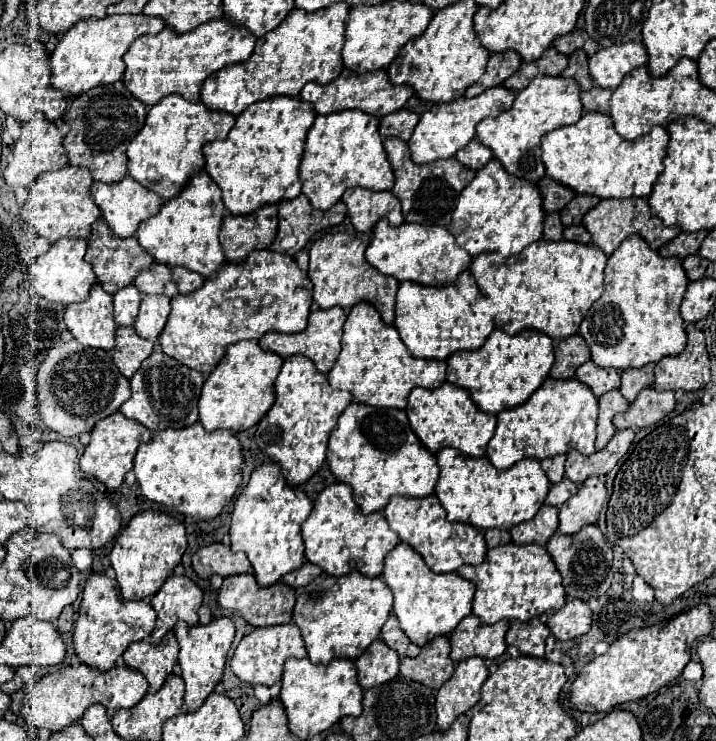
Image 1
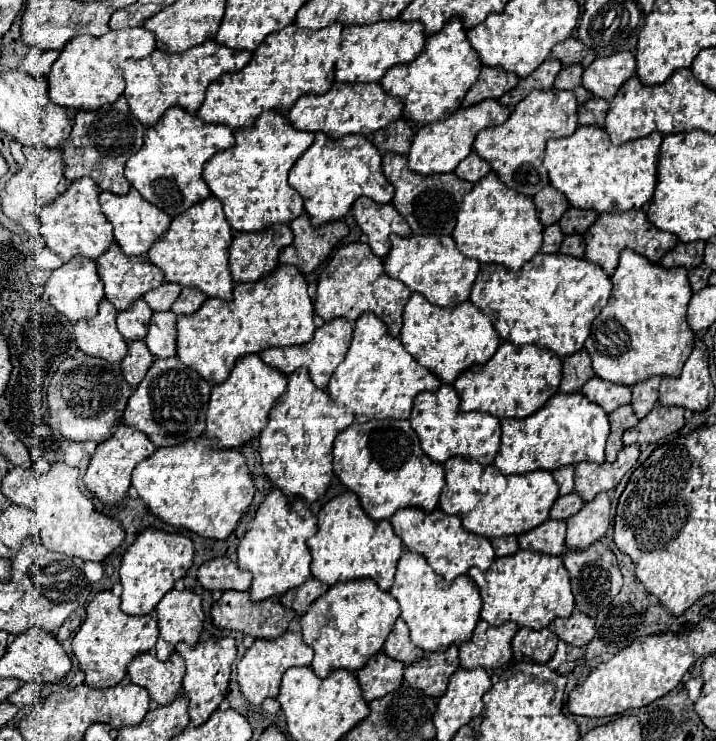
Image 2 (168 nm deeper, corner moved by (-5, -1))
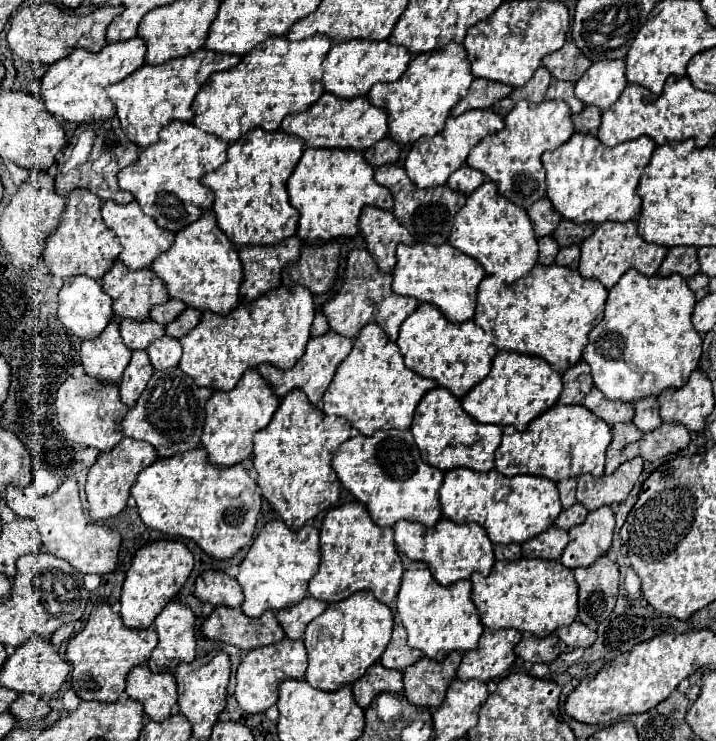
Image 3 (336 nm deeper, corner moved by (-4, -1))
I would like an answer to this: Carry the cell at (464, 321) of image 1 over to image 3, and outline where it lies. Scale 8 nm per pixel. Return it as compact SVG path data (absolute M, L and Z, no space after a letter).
M420 304L416 312L408 316L408 320L400 326L396 344L404 356L404 364L412 372L436 380L438 386L448 388L456 398L464 398L470 388L488 376L496 354L494 344L486 338L484 330L474 324L474 320L454 324L446 320L444 314L432 304Z

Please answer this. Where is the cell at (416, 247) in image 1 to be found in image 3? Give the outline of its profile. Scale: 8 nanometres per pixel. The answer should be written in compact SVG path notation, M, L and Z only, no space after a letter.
M400 244L396 250L396 258L398 264L394 268L394 282L392 282L392 290L396 294L410 296L426 304L434 304L438 310L442 310L442 314L448 320L454 322L470 320L474 316L478 284L486 276L486 272L474 258L458 252L450 244L442 244L442 246Z

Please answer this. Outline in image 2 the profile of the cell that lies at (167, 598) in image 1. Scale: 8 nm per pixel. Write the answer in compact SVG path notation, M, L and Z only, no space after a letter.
M177 590L167 592L161 602L155 606L157 622L159 622L159 638L155 644L155 656L159 660L167 660L175 650L179 640L187 644L197 644L199 632L203 628L203 610L201 596L193 590Z

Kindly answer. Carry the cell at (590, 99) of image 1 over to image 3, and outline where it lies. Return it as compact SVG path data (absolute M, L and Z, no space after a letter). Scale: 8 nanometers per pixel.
M586 106L580 114L572 114L574 130L580 134L596 136L598 126L600 126L600 116L602 116L602 112L596 106Z

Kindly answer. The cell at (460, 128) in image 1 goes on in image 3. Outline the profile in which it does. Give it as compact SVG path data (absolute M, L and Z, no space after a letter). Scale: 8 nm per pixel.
M470 110L470 112L464 112L462 116L456 116L456 118L450 116L446 120L446 128L440 134L436 134L434 138L422 138L410 148L410 152L404 160L404 170L408 172L408 176L416 184L416 188L442 186L442 184L446 184L446 180L452 172L456 172L460 166L464 166L468 152L484 136L502 130L502 126L504 126L502 116L494 114L492 110Z

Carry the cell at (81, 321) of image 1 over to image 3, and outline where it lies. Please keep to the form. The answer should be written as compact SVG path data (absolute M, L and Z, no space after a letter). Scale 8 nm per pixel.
M110 322L98 340L84 340L80 348L80 362L84 372L108 384L120 384L130 356L132 352L122 344L116 322Z

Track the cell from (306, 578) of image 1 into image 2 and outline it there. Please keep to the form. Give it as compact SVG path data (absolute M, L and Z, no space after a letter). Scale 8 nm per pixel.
M313 576L307 578L307 582L303 582L299 588L293 588L293 590L287 590L283 596L281 596L281 602L287 606L287 608L293 608L297 614L303 614L307 610L307 606L317 598L321 596L323 592L327 590L325 584L319 584L319 580L315 580Z

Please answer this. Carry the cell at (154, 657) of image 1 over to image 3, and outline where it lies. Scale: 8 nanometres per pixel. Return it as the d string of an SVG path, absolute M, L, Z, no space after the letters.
M138 666L134 668L128 678L126 678L126 694L140 702L142 708L144 708L144 714L154 720L154 722L162 722L166 718L172 716L172 708L176 706L176 680L170 672L160 672L160 674L154 674L150 672L150 668L146 666Z

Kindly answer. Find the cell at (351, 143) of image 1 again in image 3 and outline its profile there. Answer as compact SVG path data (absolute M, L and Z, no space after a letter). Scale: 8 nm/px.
M306 148L292 176L288 178L290 204L298 210L298 238L306 244L354 238L358 234L358 216L364 206L392 210L388 188L374 184L374 168L366 164L362 152L354 150L314 150Z

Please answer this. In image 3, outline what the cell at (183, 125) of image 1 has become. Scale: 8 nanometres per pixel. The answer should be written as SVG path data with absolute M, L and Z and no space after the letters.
M170 122L160 132L160 140L148 146L138 162L126 166L118 178L120 188L130 192L140 204L142 212L154 218L160 228L170 232L180 232L188 224L196 222L204 210L214 204L214 192L202 186L202 176L216 170L226 162L228 144L196 128L190 122Z

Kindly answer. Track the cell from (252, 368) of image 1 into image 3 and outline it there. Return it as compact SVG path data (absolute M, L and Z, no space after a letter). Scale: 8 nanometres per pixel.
M248 370L234 390L214 392L206 404L206 420L202 430L202 448L208 452L210 464L234 466L248 458L252 454L252 436L268 426L278 404L280 400L270 390L270 384L266 384L256 370Z

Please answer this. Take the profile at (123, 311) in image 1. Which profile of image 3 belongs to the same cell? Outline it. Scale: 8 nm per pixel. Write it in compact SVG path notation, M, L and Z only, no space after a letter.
M122 320L120 334L130 350L146 350L154 340L164 336L164 326L156 324L154 320L144 320L144 322Z

